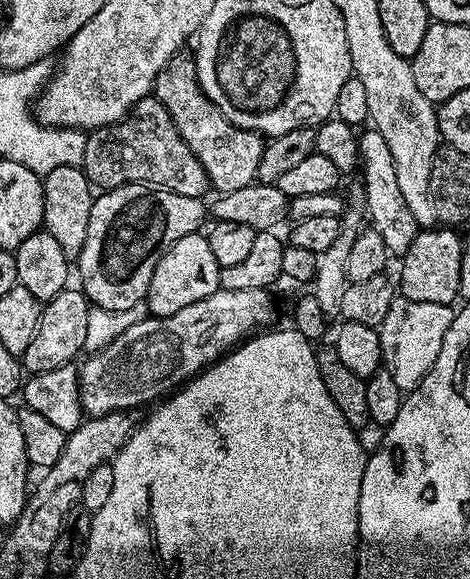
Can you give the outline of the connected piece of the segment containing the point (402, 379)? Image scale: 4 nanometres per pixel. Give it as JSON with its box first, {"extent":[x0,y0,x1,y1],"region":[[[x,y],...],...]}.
{"extent":[379,295,454,391],"region":[[[400,295],[394,298],[379,332],[384,368],[389,370],[391,379],[399,383],[402,391],[416,389],[427,371],[431,371],[435,359],[439,359],[439,347],[443,347],[443,335],[447,335],[447,327],[451,327],[454,312],[453,305],[419,303]]]}

